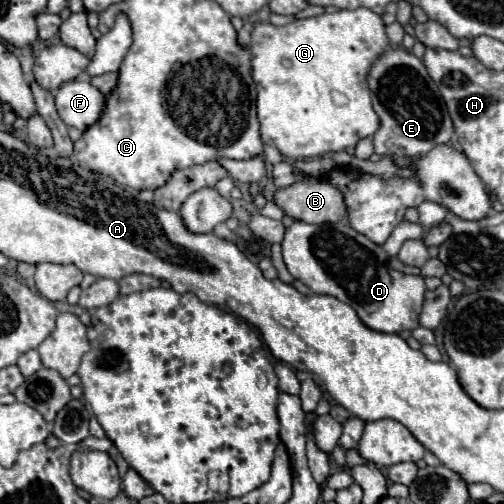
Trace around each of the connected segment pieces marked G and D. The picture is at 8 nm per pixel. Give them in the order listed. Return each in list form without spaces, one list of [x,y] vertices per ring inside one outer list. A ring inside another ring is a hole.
[[[368,8],[336,10],[314,18],[294,20],[286,26],[272,26],[258,22],[252,30],[252,76],[258,90],[258,120],[264,144],[278,148],[288,158],[324,156],[356,146],[358,140],[372,136],[380,120],[372,108],[368,92],[368,68],[376,62],[380,52],[388,50],[386,26],[380,16]]]
[[[346,220],[336,224],[294,222],[286,228],[282,256],[296,280],[306,284],[314,294],[328,294],[352,306],[364,326],[388,334],[400,334],[420,326],[418,318],[426,292],[424,278],[392,270],[388,266],[388,254],[356,232]]]

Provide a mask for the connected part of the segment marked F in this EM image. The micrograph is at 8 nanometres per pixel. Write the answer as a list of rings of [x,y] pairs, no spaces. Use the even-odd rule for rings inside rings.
[[[86,80],[64,82],[54,98],[56,110],[64,124],[74,126],[78,130],[84,130],[88,128],[88,124],[94,124],[104,110],[104,94],[98,92]]]

